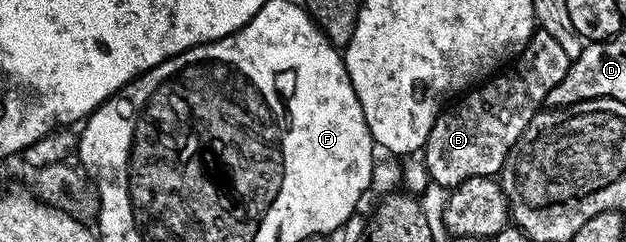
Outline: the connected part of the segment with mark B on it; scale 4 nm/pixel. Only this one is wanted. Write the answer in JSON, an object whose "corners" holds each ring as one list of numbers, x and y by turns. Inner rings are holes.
{"corners":[[541,29,530,36,524,51,513,64,518,75,506,75,503,79,494,77,483,82,477,89,455,98,436,117,424,148,424,162,433,182,453,189,469,178,481,175,494,177,501,172,512,145,516,145,520,133,524,133,532,117,538,114,548,93,564,81,572,62,568,53,564,53,560,41],[533,75,538,78,535,91,526,80]]}

